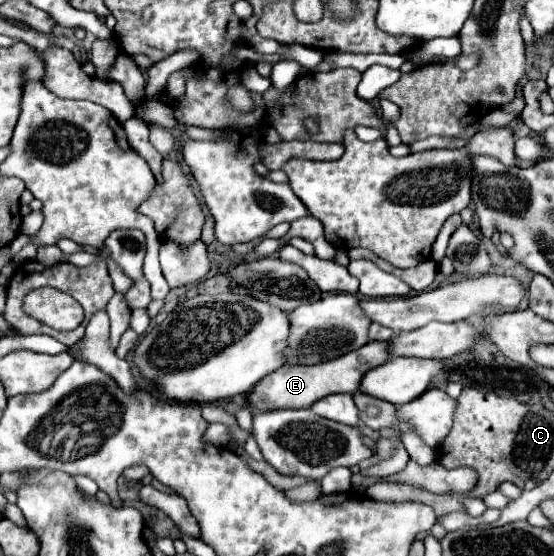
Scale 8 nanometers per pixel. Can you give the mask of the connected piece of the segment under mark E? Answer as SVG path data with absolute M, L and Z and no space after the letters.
M369 341L361 349L355 349L351 353L339 355L317 365L283 365L281 369L273 371L253 387L253 391L247 397L247 403L253 409L253 413L257 413L275 407L309 407L311 403L323 399L329 393L355 393L367 371L387 363L393 357L389 345L389 341Z

